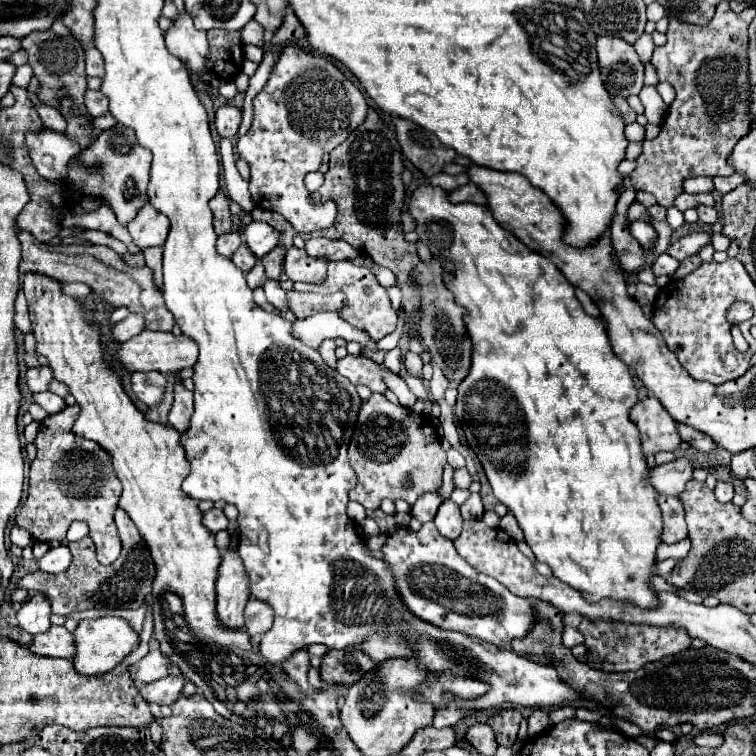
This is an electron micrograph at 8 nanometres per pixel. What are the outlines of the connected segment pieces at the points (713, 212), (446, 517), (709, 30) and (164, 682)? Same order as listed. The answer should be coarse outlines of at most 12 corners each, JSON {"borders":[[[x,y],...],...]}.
{"borders":[[[697,207],[699,220],[713,225],[719,217],[715,207]],[[451,499],[435,515],[437,531],[449,541],[461,535],[463,517]],[[749,7],[669,21],[651,63],[675,87],[631,179],[665,209],[733,175],[751,129]],[[163,677],[139,689],[147,703],[171,705],[183,691],[183,677]]]}

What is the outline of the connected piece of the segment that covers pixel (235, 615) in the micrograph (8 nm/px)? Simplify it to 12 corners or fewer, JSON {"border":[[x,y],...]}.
{"border":[[223,553],[215,613],[229,629],[243,629],[249,601],[239,553]]}

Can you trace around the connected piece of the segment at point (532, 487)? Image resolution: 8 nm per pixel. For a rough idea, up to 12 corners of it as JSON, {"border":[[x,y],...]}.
{"border":[[411,197],[455,415],[537,561],[655,609],[629,367],[485,205]]}

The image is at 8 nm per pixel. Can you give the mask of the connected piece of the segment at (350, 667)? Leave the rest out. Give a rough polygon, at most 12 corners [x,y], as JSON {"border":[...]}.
{"border":[[331,649],[319,673],[327,685],[353,685],[377,665],[359,649]]}

